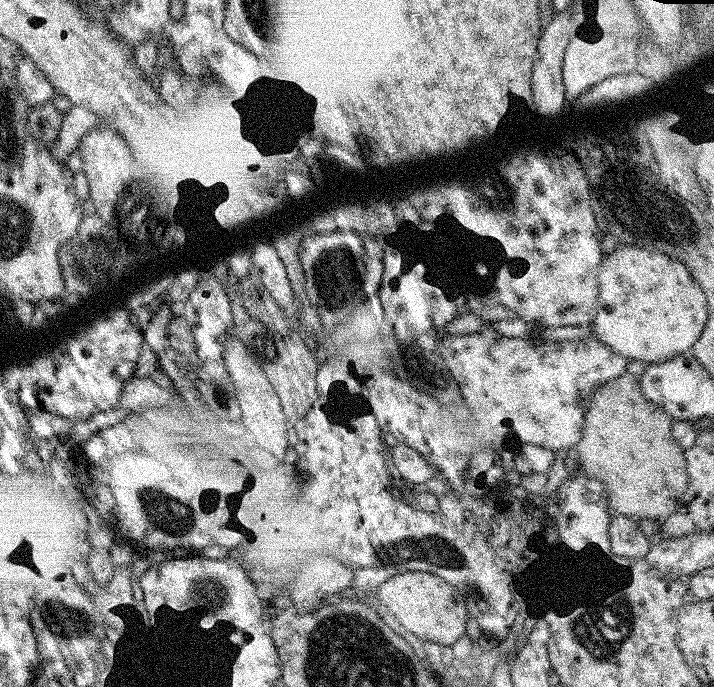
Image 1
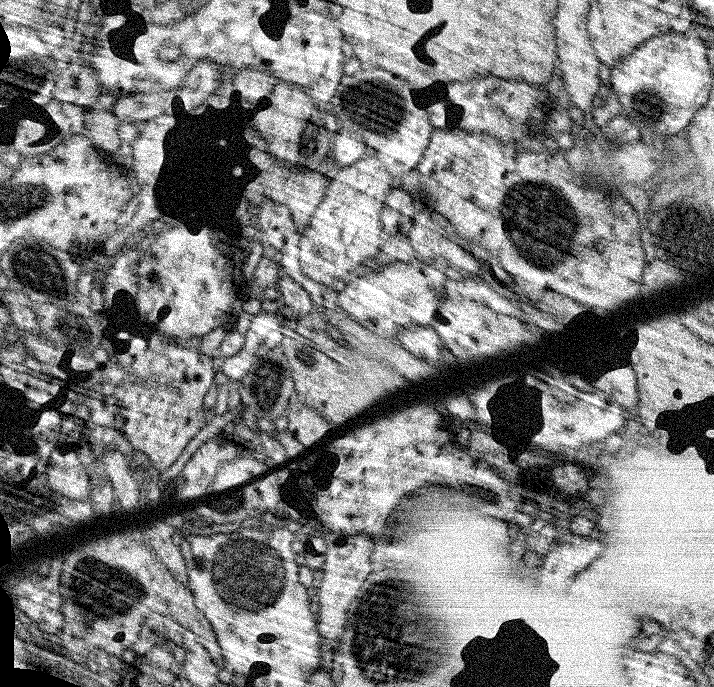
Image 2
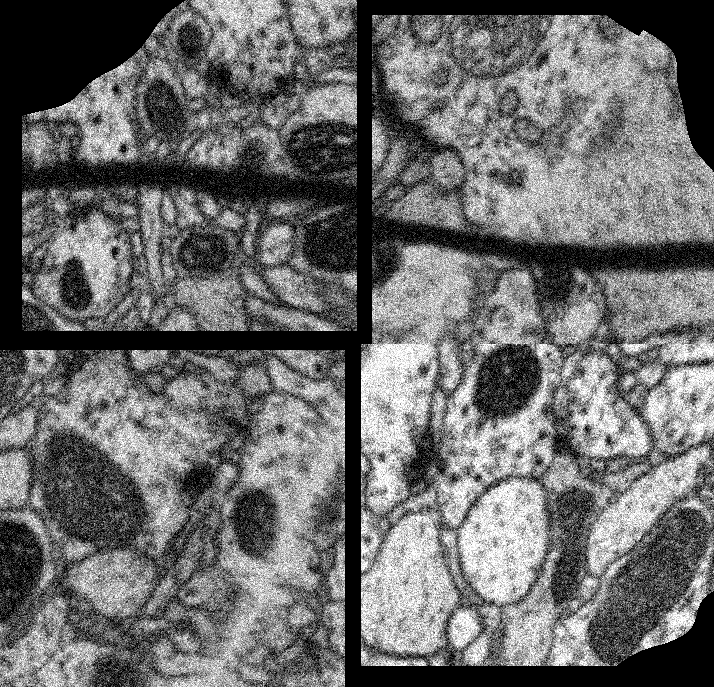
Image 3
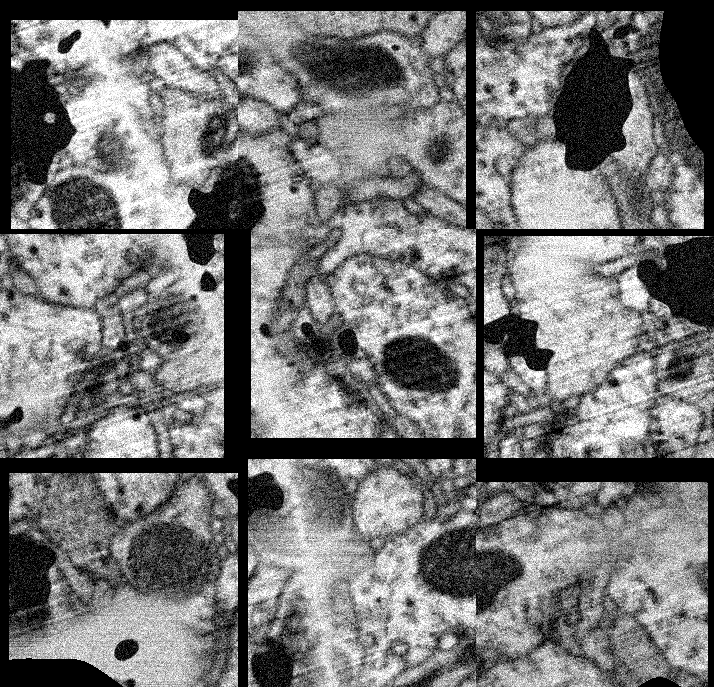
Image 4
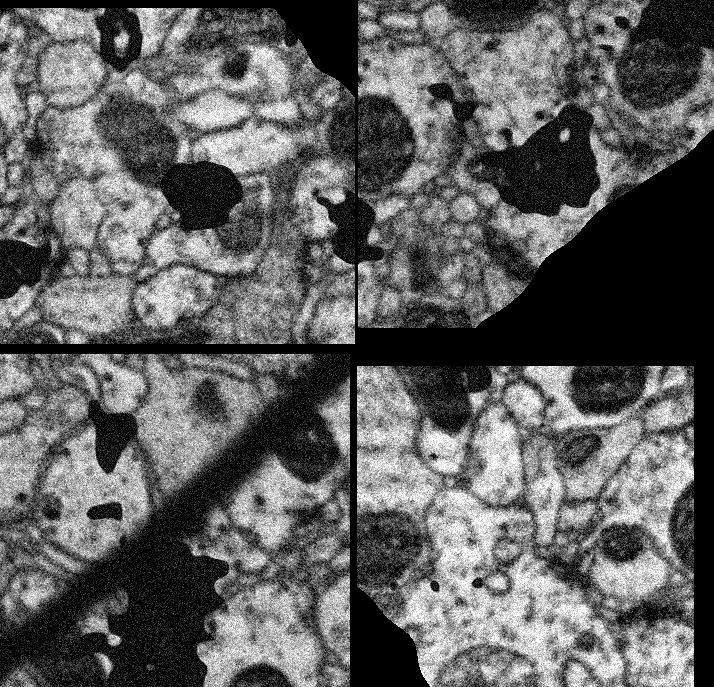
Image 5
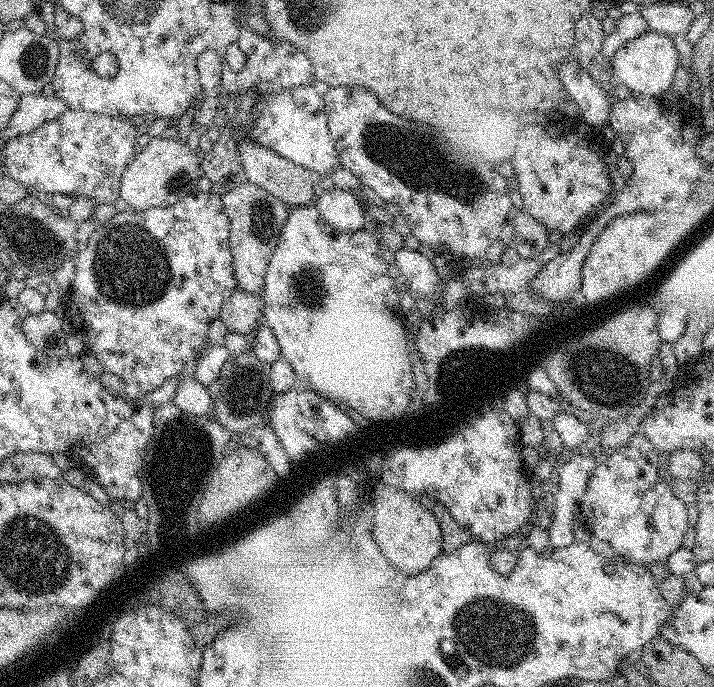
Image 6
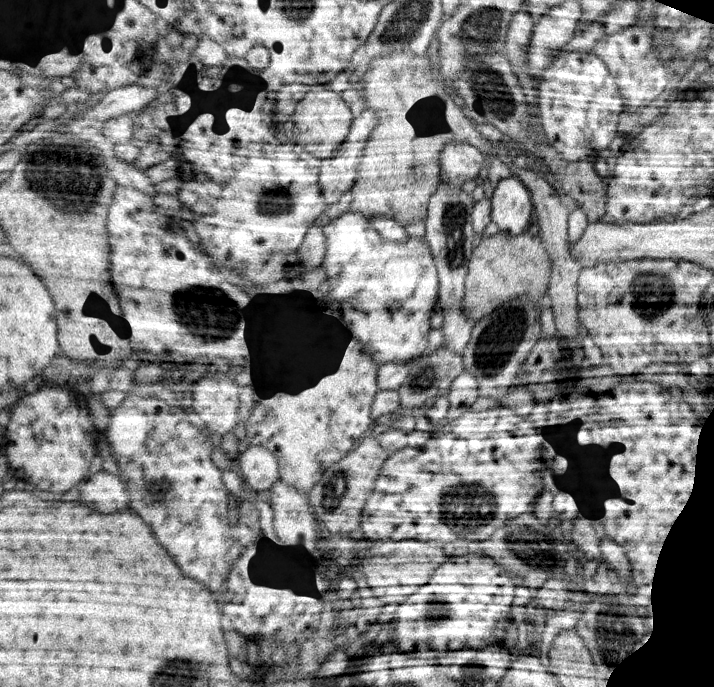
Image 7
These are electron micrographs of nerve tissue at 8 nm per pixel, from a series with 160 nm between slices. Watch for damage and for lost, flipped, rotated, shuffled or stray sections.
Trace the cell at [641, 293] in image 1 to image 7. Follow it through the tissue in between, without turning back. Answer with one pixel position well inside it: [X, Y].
[4, 322]

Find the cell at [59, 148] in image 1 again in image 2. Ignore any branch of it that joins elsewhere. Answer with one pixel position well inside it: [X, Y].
[202, 82]

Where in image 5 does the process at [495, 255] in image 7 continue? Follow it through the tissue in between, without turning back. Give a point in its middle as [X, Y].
[100, 305]

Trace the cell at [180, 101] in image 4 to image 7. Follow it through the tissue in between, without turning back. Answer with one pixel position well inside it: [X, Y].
[337, 500]

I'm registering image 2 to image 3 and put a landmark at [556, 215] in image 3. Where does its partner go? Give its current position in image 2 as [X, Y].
[372, 39]

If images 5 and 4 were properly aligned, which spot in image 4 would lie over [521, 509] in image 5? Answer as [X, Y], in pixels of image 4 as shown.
[205, 59]

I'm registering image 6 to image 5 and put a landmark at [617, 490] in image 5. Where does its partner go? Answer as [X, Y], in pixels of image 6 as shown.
[210, 216]

